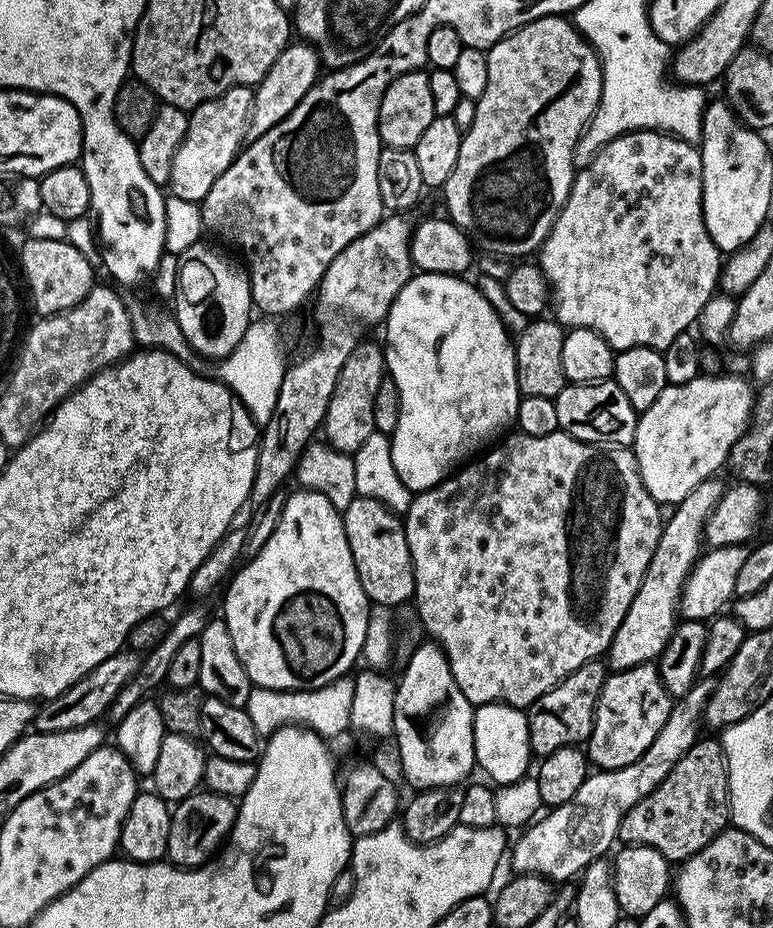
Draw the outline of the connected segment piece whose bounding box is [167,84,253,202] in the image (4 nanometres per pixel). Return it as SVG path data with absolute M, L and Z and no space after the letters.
M240 84L191 109L186 138L182 138L182 146L178 146L174 166L170 168L167 187L171 195L199 202L210 194L210 186L218 182L245 143L248 115L252 113L252 94L253 89L249 85Z

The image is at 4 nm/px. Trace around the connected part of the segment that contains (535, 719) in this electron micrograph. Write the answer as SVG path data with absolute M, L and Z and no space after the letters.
M603 659L588 660L578 670L560 680L526 709L530 746L537 757L543 758L563 748L587 745L596 713L596 699L610 675Z

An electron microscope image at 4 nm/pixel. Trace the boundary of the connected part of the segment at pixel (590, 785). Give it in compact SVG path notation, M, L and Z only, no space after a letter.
M697 679L696 685L673 703L668 721L650 746L630 766L596 770L578 786L578 794L570 802L557 804L519 833L520 841L510 848L510 860L520 874L535 874L549 882L579 877L590 862L601 859L604 851L617 843L622 818L642 798L646 798L663 782L666 774L696 744L701 735L704 707L714 684L711 679Z

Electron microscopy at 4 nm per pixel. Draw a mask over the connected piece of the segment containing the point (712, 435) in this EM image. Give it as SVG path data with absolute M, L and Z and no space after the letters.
M701 374L690 382L668 384L636 421L636 465L646 490L661 506L680 504L698 486L727 465L734 442L752 418L754 388L747 379Z

